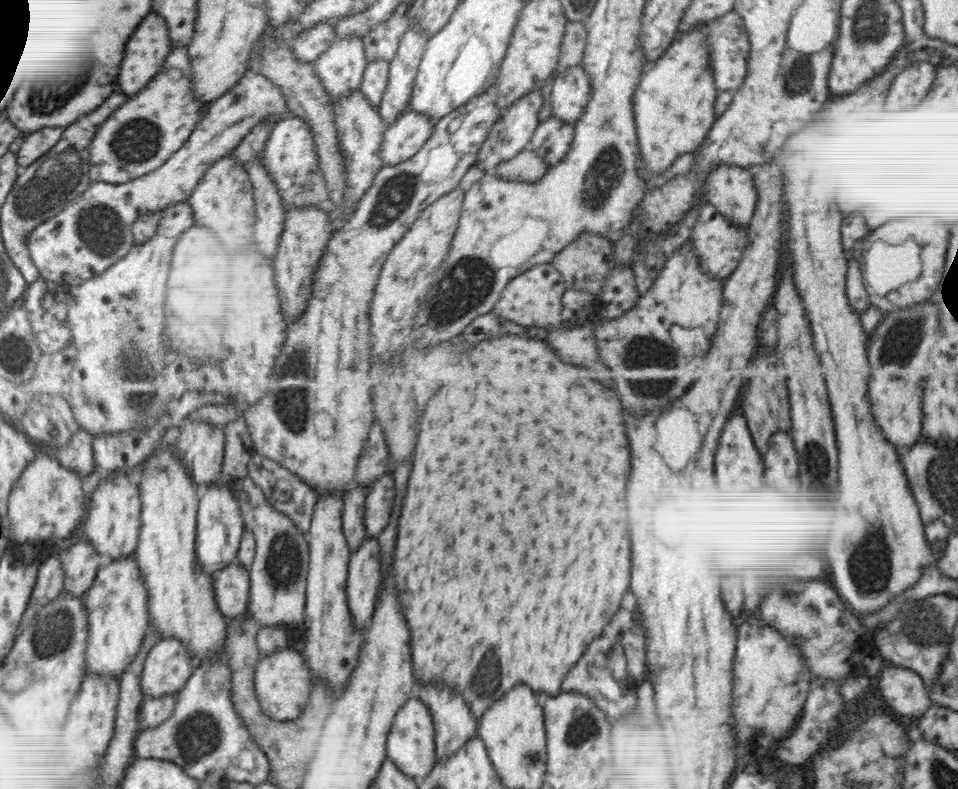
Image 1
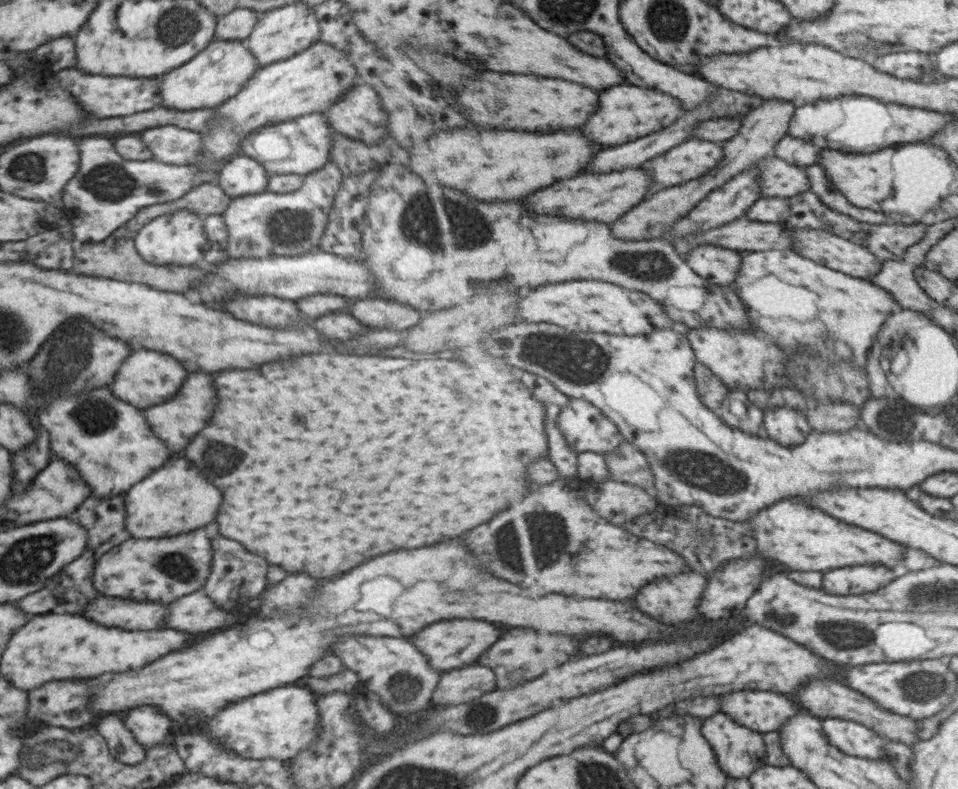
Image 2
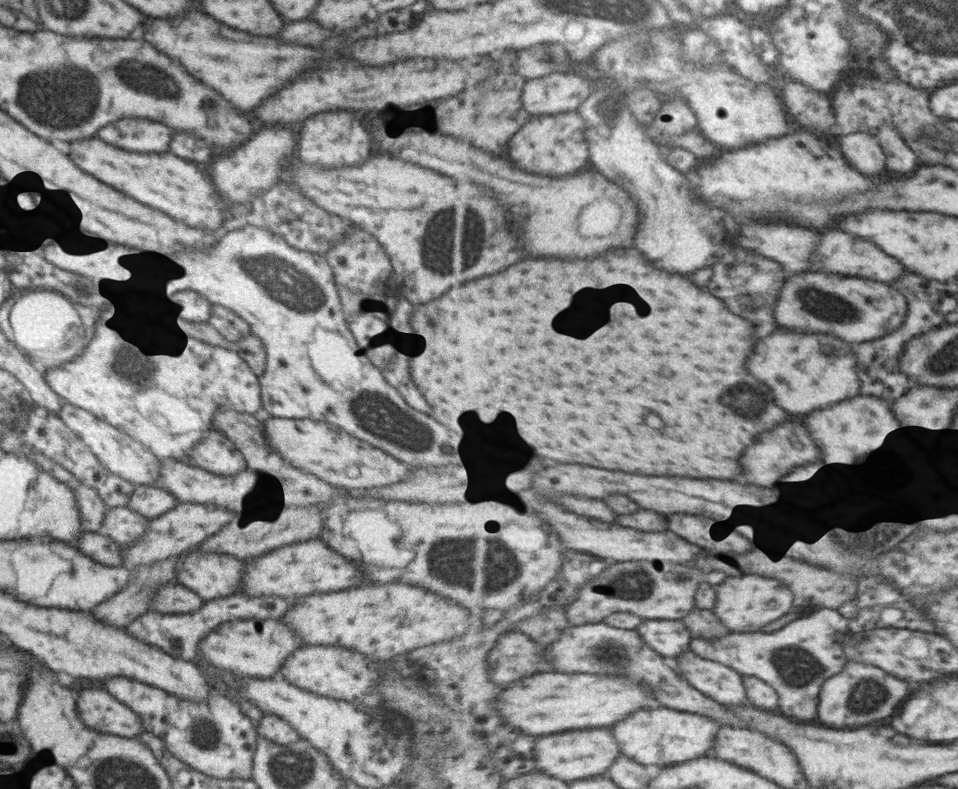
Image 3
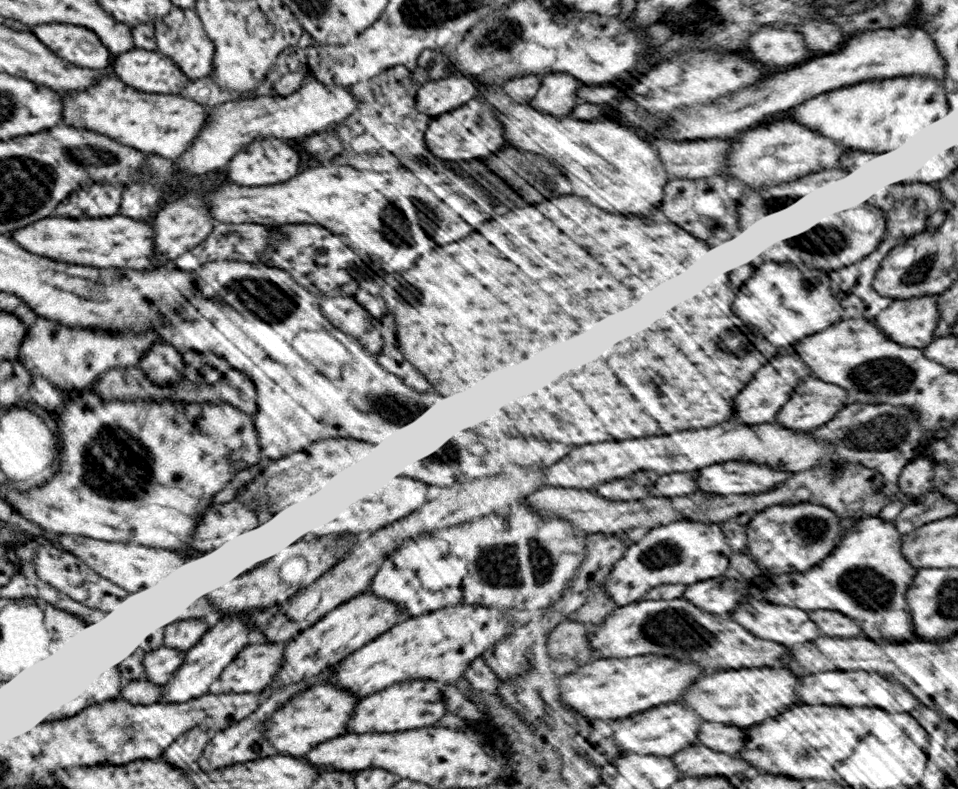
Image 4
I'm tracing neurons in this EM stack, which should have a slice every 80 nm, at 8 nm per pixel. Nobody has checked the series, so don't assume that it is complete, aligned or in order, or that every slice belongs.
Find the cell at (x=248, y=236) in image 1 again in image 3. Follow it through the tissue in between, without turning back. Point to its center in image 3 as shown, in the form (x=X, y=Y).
(x=260, y=650)

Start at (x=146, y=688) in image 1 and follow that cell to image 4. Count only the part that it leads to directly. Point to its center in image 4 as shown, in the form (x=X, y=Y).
(x=782, y=625)

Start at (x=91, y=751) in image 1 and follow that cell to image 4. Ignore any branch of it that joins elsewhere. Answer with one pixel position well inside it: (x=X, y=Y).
(x=865, y=689)

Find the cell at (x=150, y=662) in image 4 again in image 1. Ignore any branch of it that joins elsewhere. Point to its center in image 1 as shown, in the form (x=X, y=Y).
(x=342, y=64)

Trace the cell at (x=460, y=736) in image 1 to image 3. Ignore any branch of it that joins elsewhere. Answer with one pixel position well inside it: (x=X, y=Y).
(x=774, y=457)

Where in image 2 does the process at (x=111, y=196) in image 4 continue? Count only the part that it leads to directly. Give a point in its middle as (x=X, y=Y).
(x=863, y=579)

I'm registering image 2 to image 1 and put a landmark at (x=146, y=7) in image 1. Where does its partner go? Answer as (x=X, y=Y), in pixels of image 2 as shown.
(x=790, y=6)

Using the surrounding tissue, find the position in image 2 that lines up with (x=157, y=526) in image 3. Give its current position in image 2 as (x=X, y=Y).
(x=762, y=187)

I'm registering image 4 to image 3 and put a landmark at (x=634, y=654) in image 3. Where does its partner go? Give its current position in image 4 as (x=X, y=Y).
(x=696, y=620)

